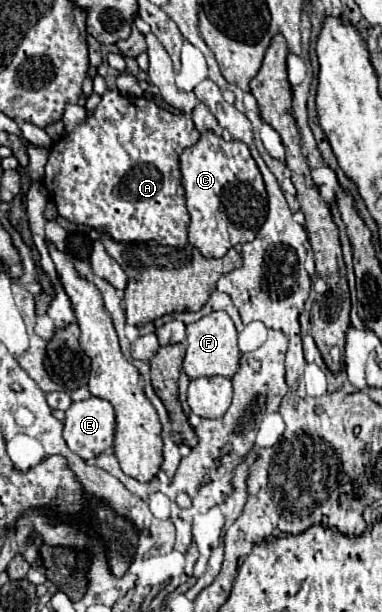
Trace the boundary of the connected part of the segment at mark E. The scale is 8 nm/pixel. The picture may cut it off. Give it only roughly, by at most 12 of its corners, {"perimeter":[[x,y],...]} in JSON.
{"perimeter":[[92,396],[66,410],[64,440],[90,462],[112,446],[112,404]]}

